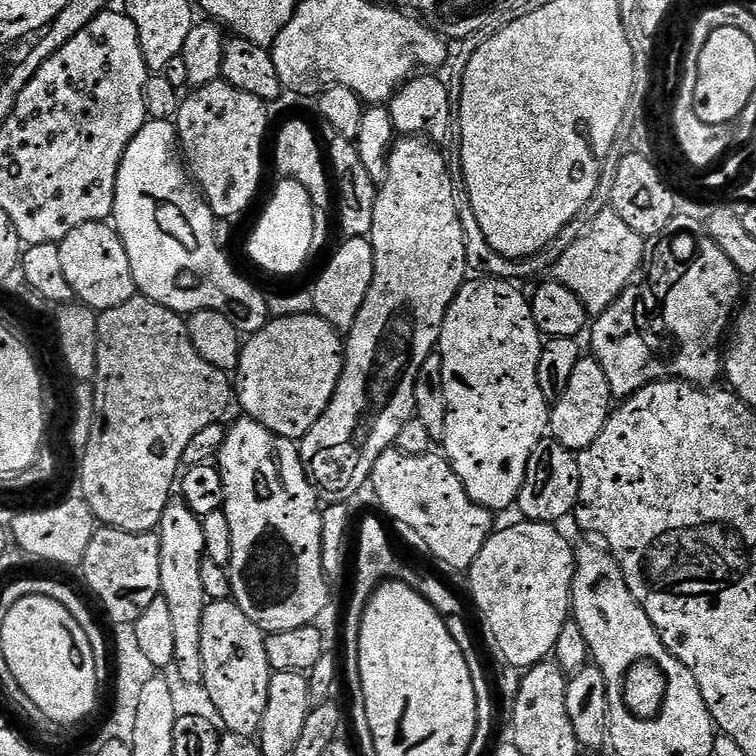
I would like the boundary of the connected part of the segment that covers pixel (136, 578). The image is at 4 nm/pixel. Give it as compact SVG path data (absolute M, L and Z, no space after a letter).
M97 527L96 532L90 538L90 546L86 546L84 563L84 580L88 588L100 599L102 607L108 611L113 625L122 623L135 624L136 619L154 602L154 598L161 595L160 583L162 582L162 550L160 549L160 537L156 532L127 532L125 528Z

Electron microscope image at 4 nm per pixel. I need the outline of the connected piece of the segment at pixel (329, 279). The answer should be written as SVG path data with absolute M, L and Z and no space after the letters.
M349 236L345 244L333 254L324 268L324 273L316 280L316 288L311 289L314 298L315 315L320 316L337 330L347 330L354 326L358 318L358 310L362 310L362 302L366 302L366 294L374 278L374 249L369 237Z

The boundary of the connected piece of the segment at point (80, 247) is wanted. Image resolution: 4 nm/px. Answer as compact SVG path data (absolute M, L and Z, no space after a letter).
M90 222L78 226L78 230L70 230L70 234L66 234L59 246L62 250L62 271L66 273L66 282L70 282L72 295L79 303L102 313L114 306L122 306L122 302L130 302L130 298L137 295L134 274L130 270L130 258L126 258L126 246L122 246L122 238L111 223Z

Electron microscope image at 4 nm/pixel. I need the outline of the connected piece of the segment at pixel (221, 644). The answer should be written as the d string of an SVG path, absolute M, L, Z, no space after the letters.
M229 598L205 603L202 614L202 688L208 691L208 700L216 707L219 723L235 736L255 737L266 714L273 671L266 658L264 637L265 633L236 605L235 600Z

